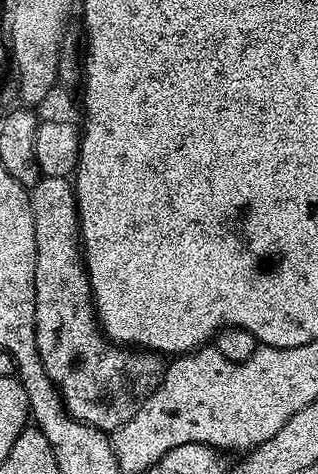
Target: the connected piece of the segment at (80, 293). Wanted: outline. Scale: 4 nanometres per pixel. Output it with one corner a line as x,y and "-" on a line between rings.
42,176
30,192
32,222
36,226
36,346
40,363
58,388
66,411
74,419
101,428
112,434
121,424
128,422
136,410
146,403
162,383
164,360
159,353
135,350
130,346
119,346
102,334
94,300
90,297
90,279
86,273
86,262
82,258
82,246
78,235
78,210
74,203
74,185
67,177

